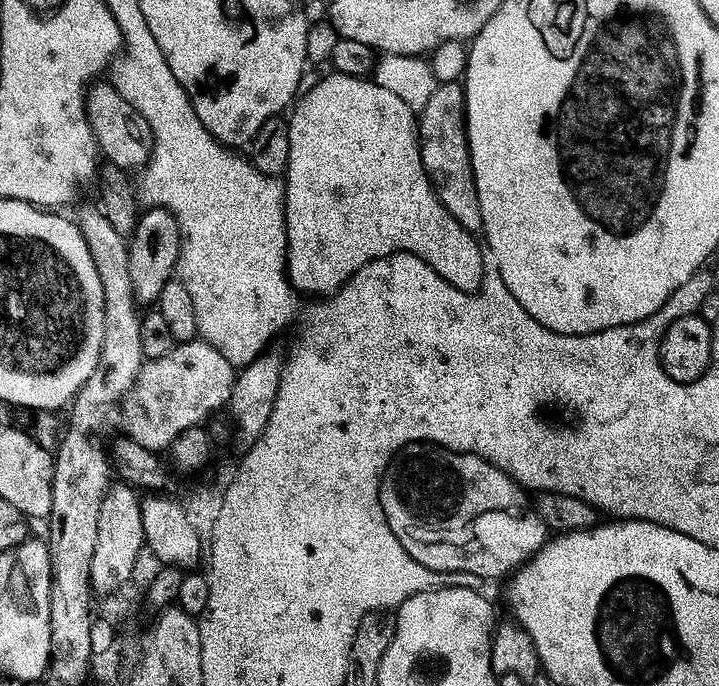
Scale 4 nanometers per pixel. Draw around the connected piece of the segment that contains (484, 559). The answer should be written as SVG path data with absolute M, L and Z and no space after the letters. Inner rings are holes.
M427 442L411 445L391 465L390 471L383 477L380 486L380 501L382 502L382 510L386 514L386 522L390 526L390 530L394 530L398 542L402 542L406 554L410 554L410 558L414 558L419 564L435 572L463 572L465 577L481 576L484 580L496 580L499 576L504 575L504 577L507 577L523 566L550 536L550 530L544 525L544 519L540 517L540 512L536 508L533 497L529 495L523 484L516 483L501 468L496 468L489 460L483 460L480 456L475 456L469 452L456 452L452 448L442 448Z

